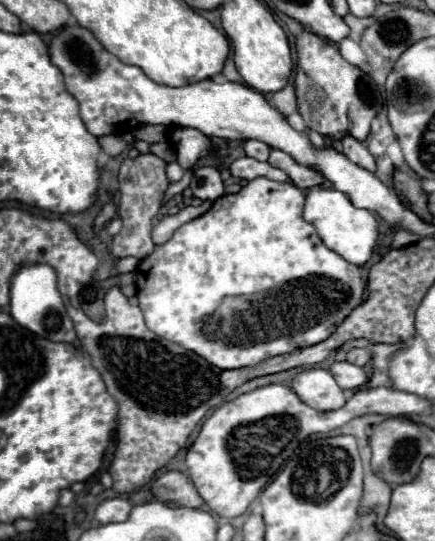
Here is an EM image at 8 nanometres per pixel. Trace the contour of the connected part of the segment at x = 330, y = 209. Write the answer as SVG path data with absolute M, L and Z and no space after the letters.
M311 187L305 201L305 213L303 219L311 223L317 229L317 235L321 237L323 245L331 251L339 253L345 261L353 265L365 265L375 249L375 243L379 239L379 223L377 217L367 209L357 209L353 203L335 189L323 189L323 187Z

